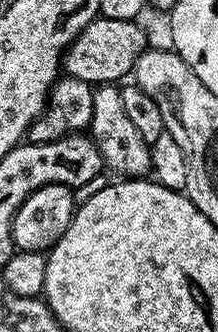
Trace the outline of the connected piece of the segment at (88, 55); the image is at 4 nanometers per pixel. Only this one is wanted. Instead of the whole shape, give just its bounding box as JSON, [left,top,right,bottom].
[64,17,147,85]

